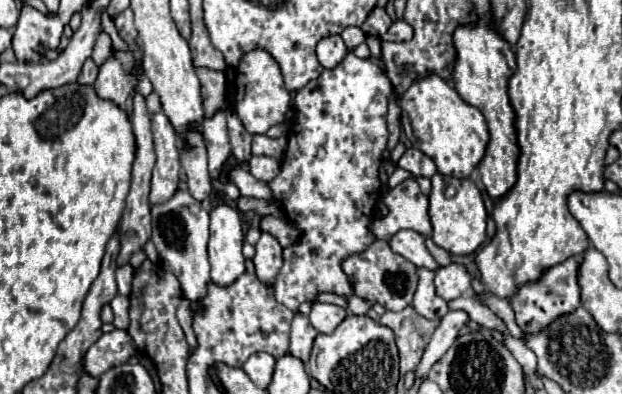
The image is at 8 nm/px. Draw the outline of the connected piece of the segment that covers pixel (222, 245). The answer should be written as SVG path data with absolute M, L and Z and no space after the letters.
M227 204L215 206L211 210L209 228L211 228L209 238L211 280L219 286L229 286L245 270L245 258L241 254L243 228L239 210Z

